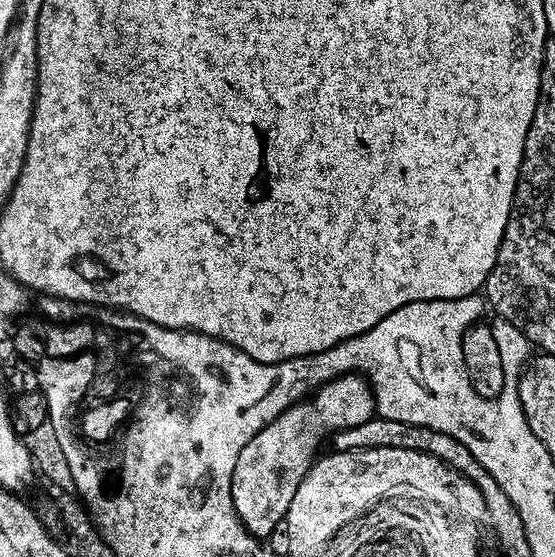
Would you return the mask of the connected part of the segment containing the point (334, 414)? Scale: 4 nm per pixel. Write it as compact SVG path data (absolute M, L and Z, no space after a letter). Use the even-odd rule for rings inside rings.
M346 373L345 376L333 379L314 390L306 399L291 405L281 415L277 415L277 419L257 431L257 435L253 435L253 439L249 439L245 447L241 447L241 455L237 455L237 467L233 467L231 476L233 506L248 532L254 537L267 539L277 523L286 518L289 503L293 503L293 495L297 495L301 479L305 479L305 475L315 464L320 452L319 444L326 439L327 433L342 434L346 430L356 429L375 416L375 394L371 391L371 384L358 373Z

